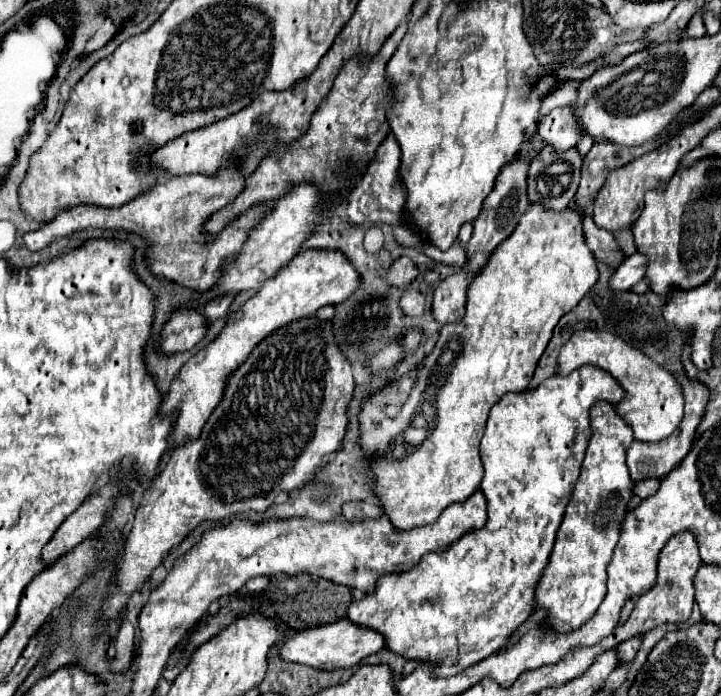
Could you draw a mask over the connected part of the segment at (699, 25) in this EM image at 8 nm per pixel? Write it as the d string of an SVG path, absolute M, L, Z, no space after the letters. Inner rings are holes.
M699 11L699 13L693 17L691 27L687 27L687 31L685 31L685 37L687 37L687 35L689 35L689 37L701 37L701 35L705 33L705 27L703 27L703 21L701 21L701 13L703 13L703 11Z

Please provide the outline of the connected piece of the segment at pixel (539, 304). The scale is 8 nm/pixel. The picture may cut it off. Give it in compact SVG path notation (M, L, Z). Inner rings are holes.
M539 203L529 205L527 213L523 213L517 229L513 231L513 237L509 237L509 241L505 241L505 245L497 247L497 251L493 253L493 257L489 259L485 269L471 283L471 287L467 291L467 313L465 313L465 319L459 325L445 325L441 329L441 335L439 335L433 351L413 369L411 375L405 373L401 377L391 377L381 391L371 393L363 401L361 411L359 411L359 445L361 445L361 449L365 449L369 453L369 457L373 457L373 475L377 475L377 501L383 507L383 513L389 517L389 521L393 523L393 527L397 531L409 531L413 527L423 527L423 525L429 525L429 523L437 521L437 517L443 513L443 509L447 509L453 503L461 503L461 501L469 499L479 489L481 479L483 479L483 465L481 465L481 459L479 459L479 441L483 437L485 421L489 417L491 407L505 393L519 393L519 391L525 391L529 387L533 371L537 367L537 361L543 355L543 351L545 351L545 347L547 347L547 343L551 339L553 327L557 325L557 321L567 311L571 311L589 293L589 289L597 283L597 277L599 277L599 273L597 273L595 257L589 251L589 247L585 245L583 225L581 225L581 217L577 215L577 209L565 209L565 211L555 213L555 211L545 211ZM409 427L417 427L417 429L421 427L421 429L427 431L427 437L425 437L425 441L421 445L411 445L411 443L405 441L405 431Z

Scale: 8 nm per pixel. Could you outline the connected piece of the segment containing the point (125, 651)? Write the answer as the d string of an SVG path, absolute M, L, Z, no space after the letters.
M125 621L121 625L121 629L119 629L113 645L115 645L117 655L111 661L111 671L113 673L123 673L125 667L131 663L133 651L135 651L135 627L129 621Z

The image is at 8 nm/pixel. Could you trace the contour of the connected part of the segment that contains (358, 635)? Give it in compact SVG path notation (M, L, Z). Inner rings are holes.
M345 619L345 621L335 621L333 625L319 625L317 629L303 629L299 633L295 633L293 637L285 639L277 649L279 649L279 657L283 661L331 671L331 669L339 669L339 667L345 669L345 667L359 665L359 661L377 653L383 647L385 647L385 643L379 633L365 629L365 627L357 627Z

